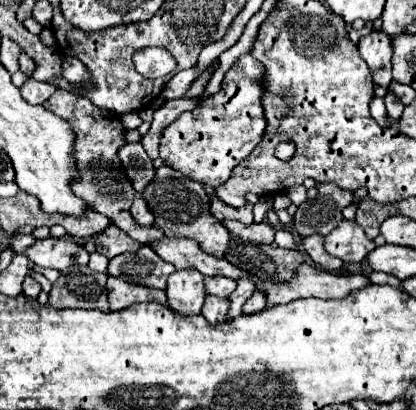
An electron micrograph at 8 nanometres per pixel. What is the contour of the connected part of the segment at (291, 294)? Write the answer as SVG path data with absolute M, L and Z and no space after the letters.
M302 265L302 269L296 271L294 279L290 283L262 283L258 277L256 279L256 287L258 291L264 291L268 297L268 305L280 305L280 303L290 303L294 299L302 299L302 297L320 297L320 299L344 299L348 293L352 293L354 289L362 289L366 285L370 285L370 279L366 275L336 275L336 273L328 273L322 269L316 269L314 265Z

